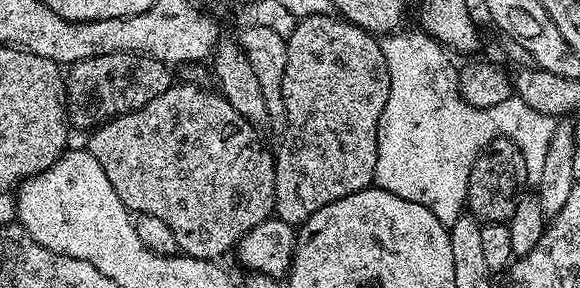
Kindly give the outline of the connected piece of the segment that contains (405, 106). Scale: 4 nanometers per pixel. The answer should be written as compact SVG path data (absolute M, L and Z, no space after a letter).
M416 28L401 33L392 32L379 38L379 47L389 68L391 87L385 112L379 121L374 185L405 200L413 200L413 204L429 208L429 212L433 212L433 216L437 216L437 220L444 224L456 222L465 210L471 165L495 138L508 138L521 148L521 156L525 156L528 183L538 184L541 172L545 169L545 156L549 153L549 140L553 136L556 119L531 108L518 96L491 108L478 110L459 94L459 70L451 63L452 55L422 29Z

